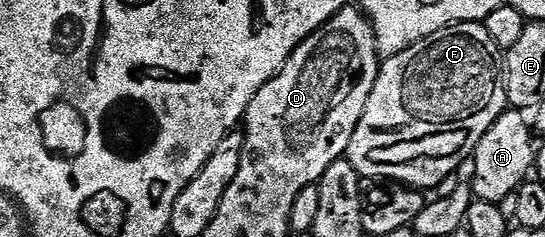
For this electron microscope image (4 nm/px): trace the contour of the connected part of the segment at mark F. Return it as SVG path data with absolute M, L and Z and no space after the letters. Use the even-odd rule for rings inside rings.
M456 22L380 63L375 88L371 88L363 116L351 136L347 157L362 179L390 178L387 179L390 183L429 192L472 159L487 128L491 128L506 109L503 51L487 36L484 24Z

